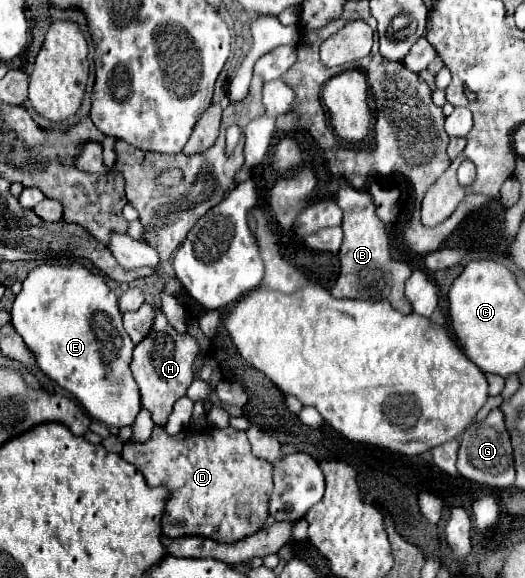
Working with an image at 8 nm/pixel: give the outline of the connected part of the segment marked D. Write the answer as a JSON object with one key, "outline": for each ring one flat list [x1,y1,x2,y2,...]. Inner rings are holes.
{"outline":[[155,426,151,438,145,444,125,442,121,456,137,466,137,470,145,476,145,482,155,488,161,486,169,492,169,500,161,518,161,530,169,538,179,536,203,536,215,542,233,544,253,536,261,530,269,518,269,494,273,490,273,466,265,460,259,460,251,454,251,446,247,434,235,428,185,428,175,436,169,436,163,426],[245,506,247,512,239,514,239,508]]}

